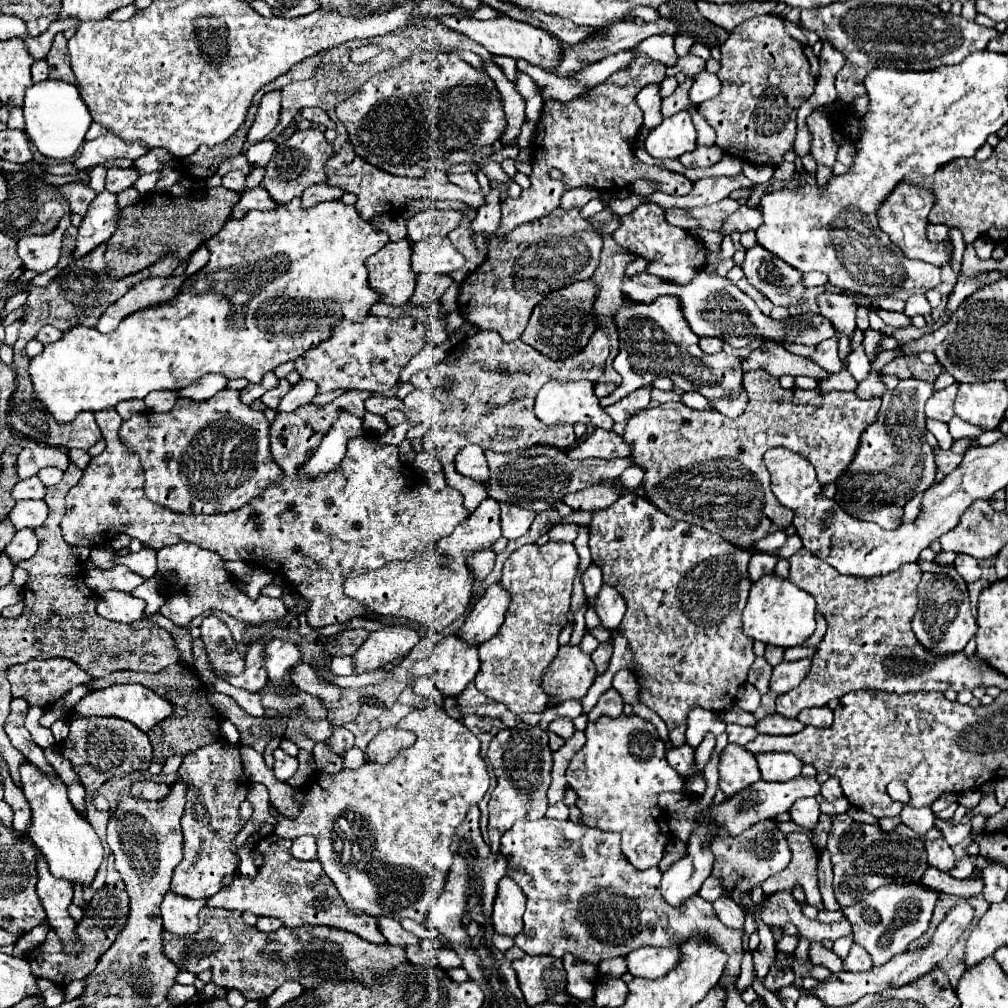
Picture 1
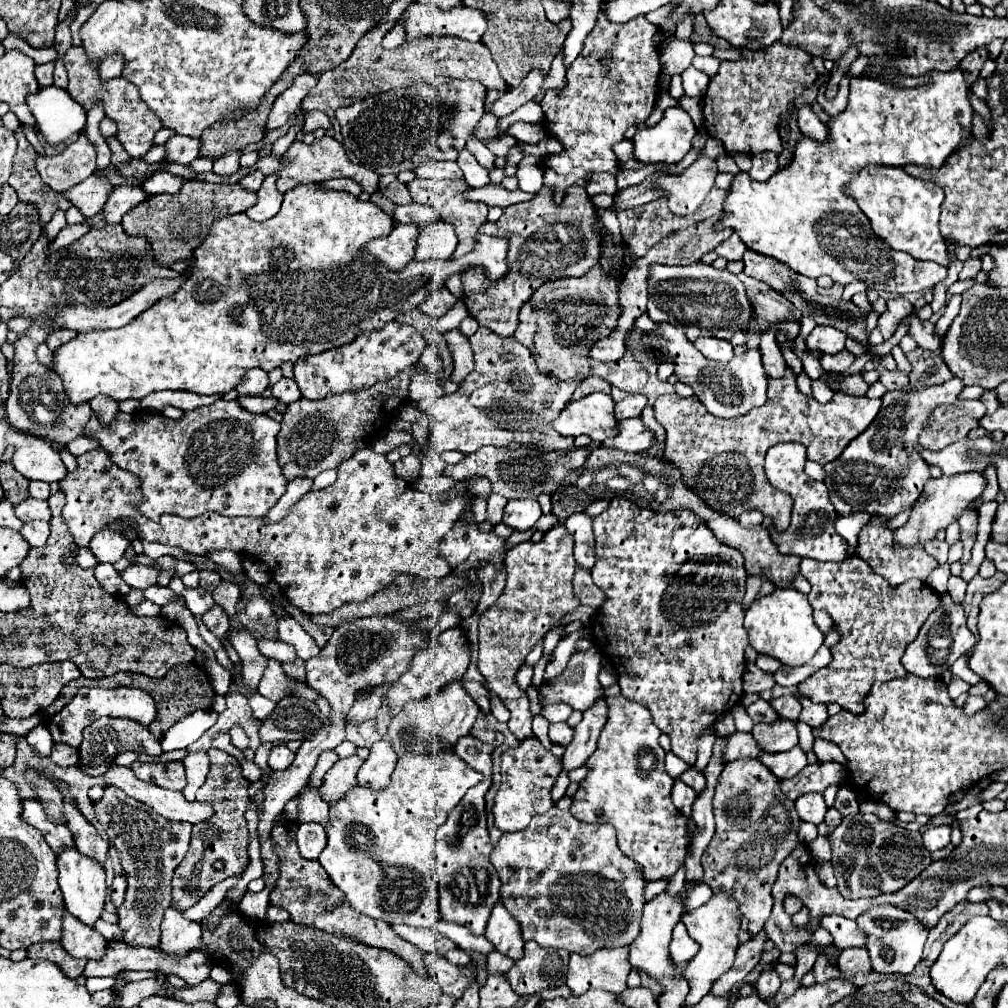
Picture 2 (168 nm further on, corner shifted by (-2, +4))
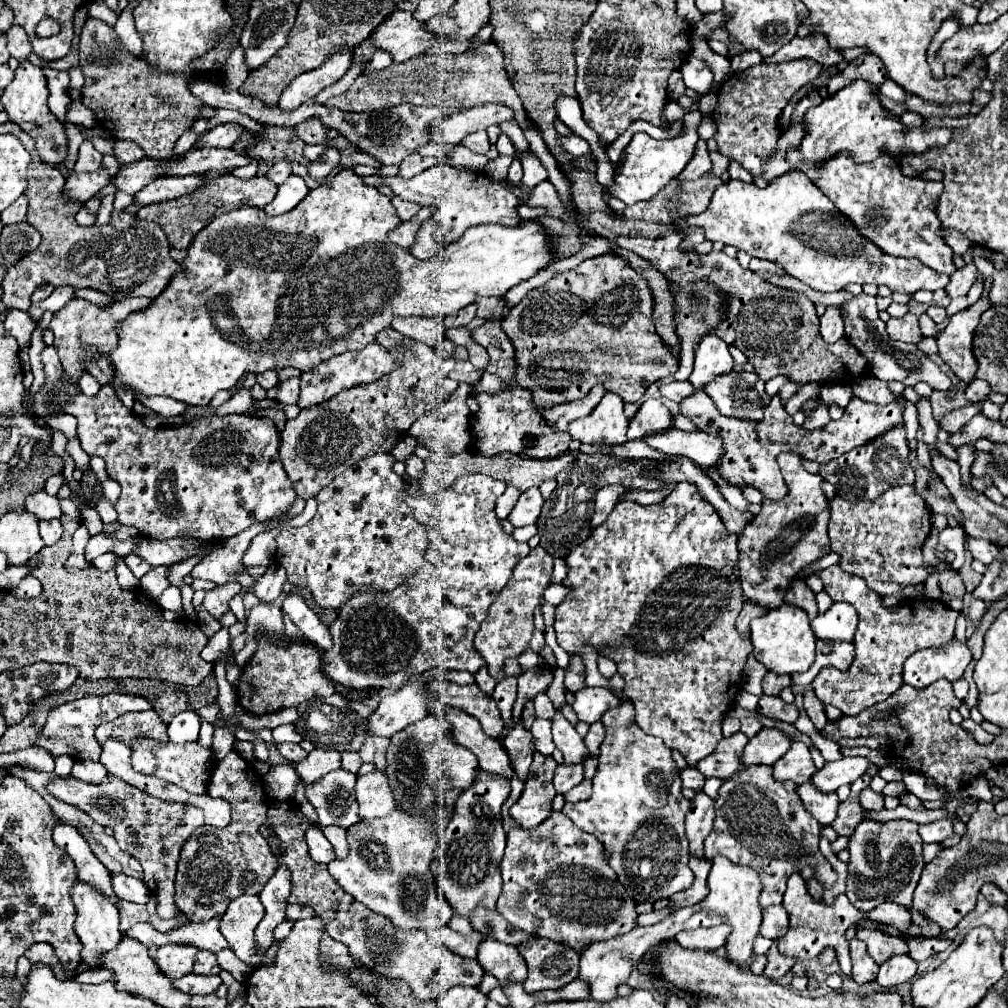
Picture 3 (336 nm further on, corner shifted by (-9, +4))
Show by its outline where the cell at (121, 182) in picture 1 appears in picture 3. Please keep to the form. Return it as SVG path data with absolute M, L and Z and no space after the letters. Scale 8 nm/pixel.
M186 131L186 133L178 139L178 143L176 143L176 147L174 147L174 153L176 153L176 155L184 155L188 149L194 147L196 137L198 137L198 135L196 135L194 131Z

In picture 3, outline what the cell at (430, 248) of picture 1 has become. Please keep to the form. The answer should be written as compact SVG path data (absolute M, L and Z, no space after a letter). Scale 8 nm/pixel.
M428 219L426 223L422 223L422 229L418 229L418 235L416 235L416 241L412 243L410 247L410 253L418 259L430 259L434 255L440 253L442 245L434 239L434 231L436 231L436 221L434 219Z

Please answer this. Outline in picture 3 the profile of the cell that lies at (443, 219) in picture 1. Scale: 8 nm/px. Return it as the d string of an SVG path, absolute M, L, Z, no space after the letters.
M396 195L392 197L392 205L396 207L396 213L402 221L408 221L416 215L416 211L420 211L420 205L418 203L410 203L410 201L404 201L404 199L398 199Z

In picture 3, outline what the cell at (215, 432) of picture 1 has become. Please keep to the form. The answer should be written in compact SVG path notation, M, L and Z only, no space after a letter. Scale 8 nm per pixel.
M110 385L102 387L96 397L78 393L74 397L62 395L66 403L62 411L78 419L78 439L88 455L98 455L106 461L108 477L114 479L122 491L114 505L118 521L122 525L132 525L148 539L200 539L214 543L228 539L254 523L268 521L278 513L286 513L296 491L286 475L278 457L278 431L274 421L258 419L248 415L226 415L226 417L202 417L194 419L182 427L156 427L148 429L140 423L130 409L126 409L116 397Z

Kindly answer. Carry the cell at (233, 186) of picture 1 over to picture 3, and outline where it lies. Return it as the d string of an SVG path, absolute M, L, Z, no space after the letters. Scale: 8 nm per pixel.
M282 161L282 163L272 165L272 169L268 171L266 177L268 177L270 181L274 181L276 185L282 185L290 175L292 175L292 167L290 167L286 161Z

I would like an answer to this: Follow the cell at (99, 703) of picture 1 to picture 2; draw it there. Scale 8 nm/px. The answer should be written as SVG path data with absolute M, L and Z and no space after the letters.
M81 687L77 691L77 695L71 699L69 705L65 705L57 715L53 715L47 721L47 729L53 735L53 741L63 741L71 747L79 747L81 745L81 731L93 723L99 717L125 717L125 719L133 719L145 727L149 727L149 723L155 719L157 715L157 703L155 699L151 699L151 695L147 695L145 691L137 689L137 687L115 687L115 689L89 689L89 687Z

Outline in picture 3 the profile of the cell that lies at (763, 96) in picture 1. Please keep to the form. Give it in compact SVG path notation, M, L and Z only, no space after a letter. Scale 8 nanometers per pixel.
M796 59L784 63L760 63L742 73L734 73L726 79L718 91L720 103L712 113L716 121L716 143L718 151L732 161L740 163L748 173L760 177L764 173L764 161L776 151L776 141L780 137L778 117L788 105L792 95L804 87L808 81L816 79L822 71L822 65L812 59Z

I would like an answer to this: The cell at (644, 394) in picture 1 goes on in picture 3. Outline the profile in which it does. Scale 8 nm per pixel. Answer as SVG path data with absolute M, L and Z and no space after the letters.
M646 399L642 403L640 411L630 421L628 439L636 441L646 435L652 435L658 431L668 431L668 429L674 429L674 419L672 419L670 411L662 405L660 399Z

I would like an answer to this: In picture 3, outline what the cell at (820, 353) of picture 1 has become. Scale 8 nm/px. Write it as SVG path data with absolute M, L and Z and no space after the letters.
M828 307L820 317L820 335L826 343L836 343L844 337L844 319L840 307Z

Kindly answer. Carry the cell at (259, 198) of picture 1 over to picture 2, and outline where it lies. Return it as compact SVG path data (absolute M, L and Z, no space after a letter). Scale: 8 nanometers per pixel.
M277 175L265 177L263 187L257 191L257 203L245 211L245 215L251 217L253 221L267 221L273 215L277 215L283 195L277 191L275 179L277 179Z

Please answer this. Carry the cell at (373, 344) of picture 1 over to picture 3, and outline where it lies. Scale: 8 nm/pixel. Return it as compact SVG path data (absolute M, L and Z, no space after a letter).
M376 341L370 343L368 347L360 349L360 351L348 351L348 353L342 353L342 355L336 355L328 361L322 361L318 367L314 367L312 371L308 373L302 373L300 377L300 399L298 399L298 407L300 409L306 409L306 407L312 407L312 405L320 405L328 399L332 399L334 395L338 395L342 389L350 389L350 387L356 387L360 383L368 383L368 381L374 381L374 379L380 379L382 375L390 373L398 363L398 359L402 357L404 353L400 349L396 351L388 351L384 349L382 345L378 345Z

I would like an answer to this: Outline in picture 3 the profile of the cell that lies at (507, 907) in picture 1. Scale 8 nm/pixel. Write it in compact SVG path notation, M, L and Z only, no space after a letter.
M488 937L478 947L476 961L482 965L484 973L490 973L498 979L498 985L504 987L510 981L522 983L526 979L526 963L514 945L498 943Z

